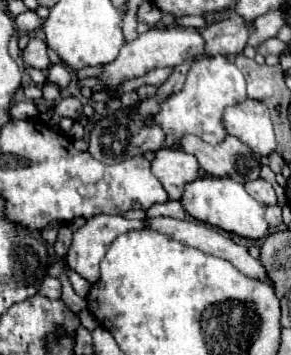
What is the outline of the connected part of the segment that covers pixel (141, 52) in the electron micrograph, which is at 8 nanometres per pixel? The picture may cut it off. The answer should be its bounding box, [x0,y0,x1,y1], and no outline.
[101,28,205,86]

